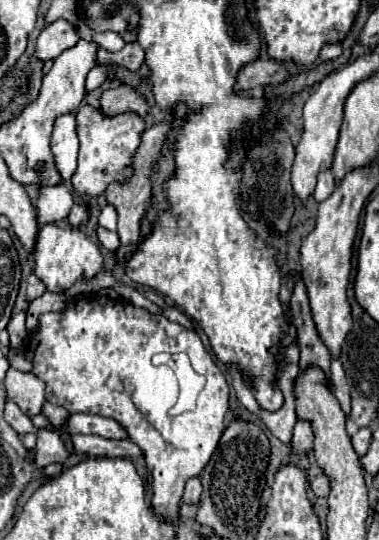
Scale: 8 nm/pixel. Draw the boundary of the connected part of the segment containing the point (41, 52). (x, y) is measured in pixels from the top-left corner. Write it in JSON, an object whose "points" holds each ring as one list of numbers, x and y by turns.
{"points":[[59,19,55,23,51,23,49,27,45,27,39,37,37,37,37,49,33,53,35,61,51,61,55,57,59,57,65,49,75,47,79,41,77,31,71,23]]}

